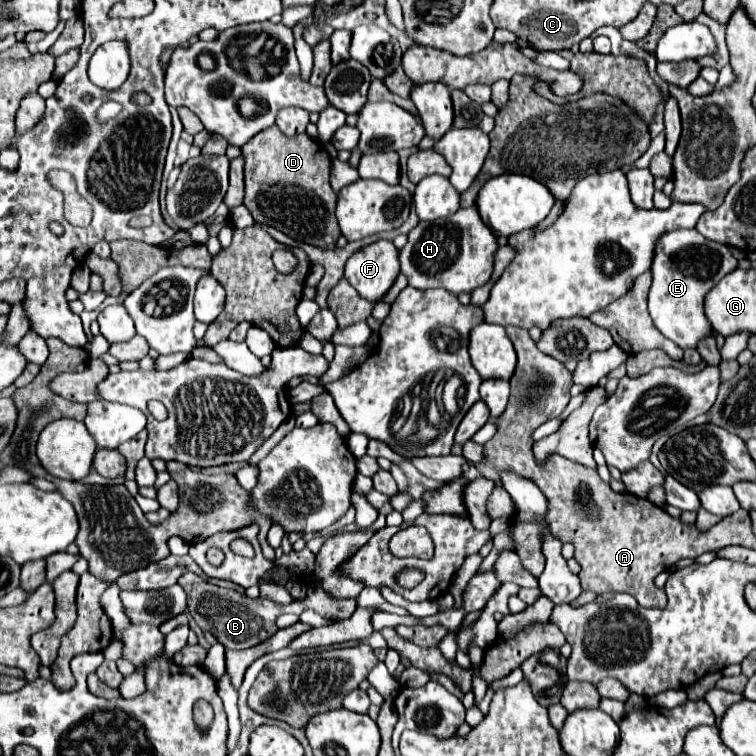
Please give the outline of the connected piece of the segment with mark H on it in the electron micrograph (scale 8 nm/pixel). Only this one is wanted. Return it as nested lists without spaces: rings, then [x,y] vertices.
[[[475,206],[461,208],[447,218],[419,222],[409,232],[407,246],[399,252],[401,272],[409,284],[419,290],[445,288],[453,294],[471,292],[491,278],[493,254],[497,250],[495,234],[483,224]]]

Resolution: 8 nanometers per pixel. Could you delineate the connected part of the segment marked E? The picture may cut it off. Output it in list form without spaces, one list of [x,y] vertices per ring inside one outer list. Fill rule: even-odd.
[[[675,230],[659,236],[651,262],[653,282],[649,288],[649,314],[663,336],[681,348],[697,348],[699,338],[711,334],[711,324],[703,314],[705,294],[729,272],[737,268],[737,260],[729,246],[707,240],[697,230]]]

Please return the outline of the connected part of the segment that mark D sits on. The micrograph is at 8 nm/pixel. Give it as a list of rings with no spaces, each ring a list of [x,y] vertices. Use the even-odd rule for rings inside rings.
[[[271,126],[263,130],[261,134],[257,134],[255,138],[251,138],[251,142],[247,142],[247,146],[241,148],[243,160],[245,160],[245,202],[243,204],[247,206],[255,222],[273,226],[297,242],[305,242],[305,244],[327,250],[335,246],[341,232],[339,232],[337,218],[335,218],[337,194],[329,186],[331,162],[315,164],[315,154],[319,150],[321,146],[315,140],[311,140],[305,132],[295,138],[283,138],[277,126]]]

